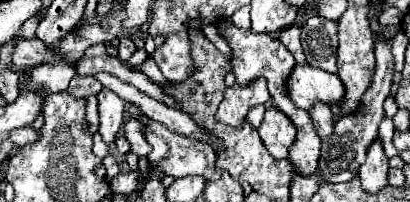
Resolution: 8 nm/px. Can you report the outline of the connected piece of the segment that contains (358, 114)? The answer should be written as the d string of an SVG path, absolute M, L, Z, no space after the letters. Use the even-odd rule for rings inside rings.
M380 35L378 43L376 43L376 73L370 85L370 91L366 91L366 95L362 95L362 111L354 111L352 115L340 117L336 121L334 127L334 135L330 135L330 139L322 139L322 155L320 155L320 173L326 181L330 183L342 183L342 181L350 181L354 177L354 173L358 173L360 165L366 161L366 147L370 147L370 143L376 139L378 135L378 125L384 119L384 99L390 95L390 87L392 87L392 75L394 75L394 61L392 61L392 53L390 53L390 37Z

